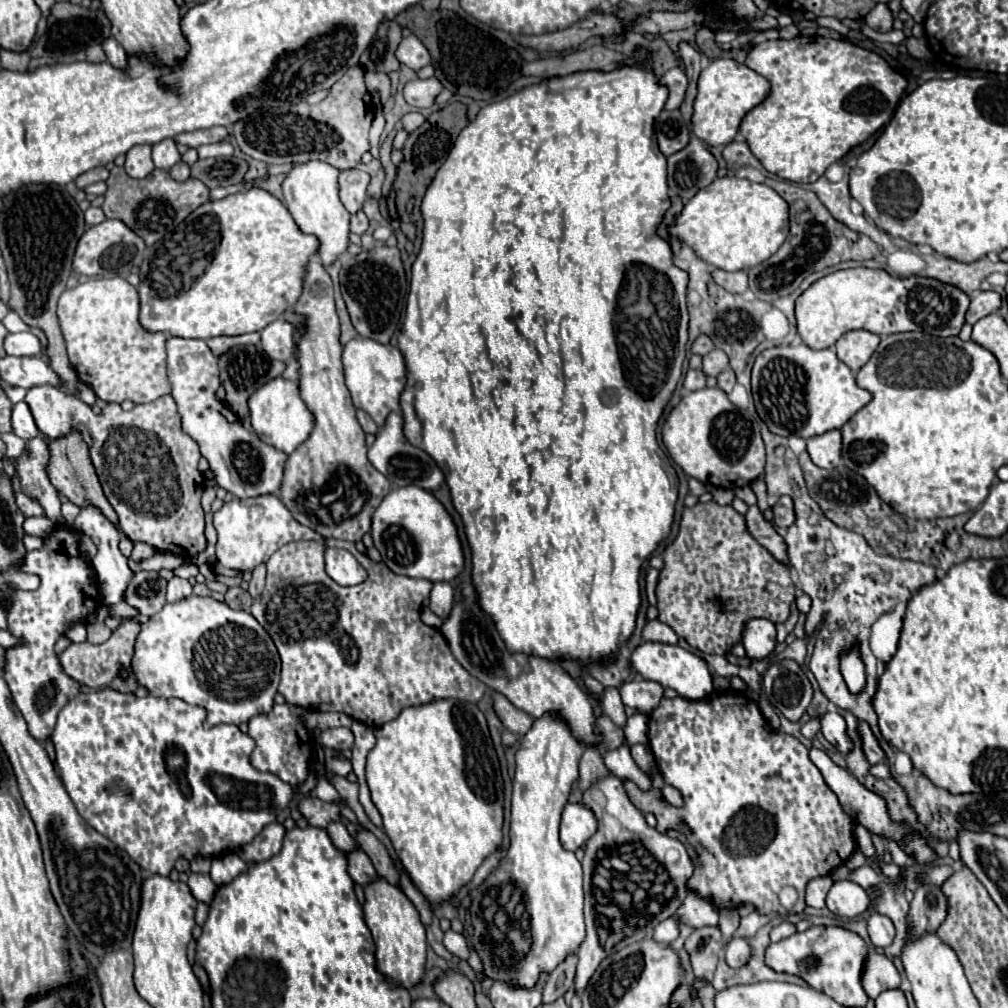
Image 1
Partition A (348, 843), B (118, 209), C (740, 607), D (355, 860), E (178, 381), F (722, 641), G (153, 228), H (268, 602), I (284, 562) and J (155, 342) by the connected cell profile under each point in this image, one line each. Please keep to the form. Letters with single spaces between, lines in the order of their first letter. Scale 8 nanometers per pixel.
A
B G
C F
D
E
H I
J

